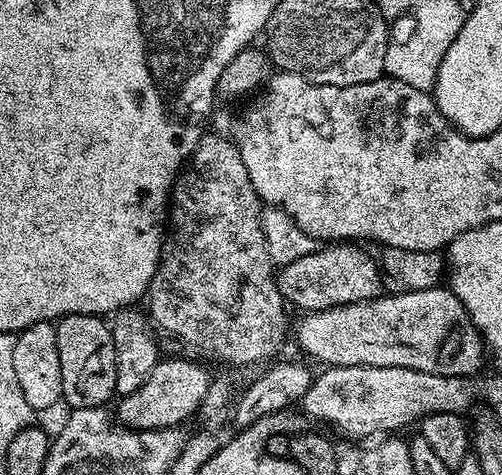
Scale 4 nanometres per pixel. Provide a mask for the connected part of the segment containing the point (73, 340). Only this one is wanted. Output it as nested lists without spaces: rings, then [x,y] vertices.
[[[73,314],[55,324],[57,358],[61,358],[61,397],[68,409],[102,408],[110,396],[116,395],[117,358],[113,346],[111,324],[102,316]]]

